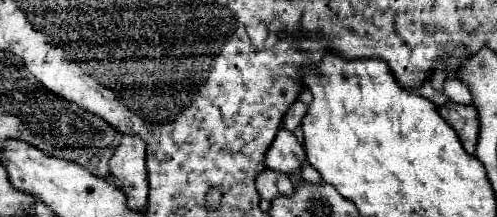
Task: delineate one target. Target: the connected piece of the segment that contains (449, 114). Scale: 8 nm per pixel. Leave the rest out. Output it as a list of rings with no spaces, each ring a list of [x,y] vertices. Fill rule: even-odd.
[[[449,101],[447,105],[439,107],[441,117],[457,131],[463,147],[467,149],[467,153],[475,153],[475,141],[477,141],[477,117],[475,117],[475,107],[473,105],[459,105]]]

